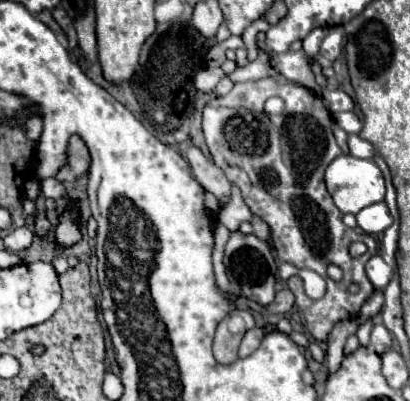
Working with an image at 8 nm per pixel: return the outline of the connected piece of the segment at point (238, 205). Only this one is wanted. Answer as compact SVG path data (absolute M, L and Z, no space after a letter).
M237 187L231 189L231 199L229 203L219 211L219 217L217 221L223 221L223 225L227 225L229 231L237 231L241 223L245 221L251 221L253 213L249 211L249 207L245 205L243 197L241 197L241 191Z

